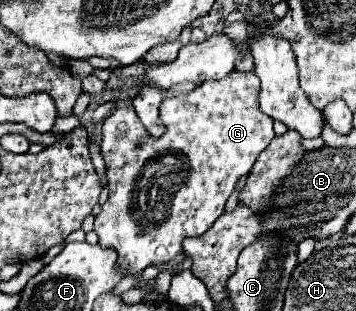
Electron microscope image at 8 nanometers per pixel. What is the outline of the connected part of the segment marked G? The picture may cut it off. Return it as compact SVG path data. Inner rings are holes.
M234 70L234 72L230 72L228 76L224 76L222 80L208 80L208 82L204 82L202 86L198 86L196 90L192 90L192 92L188 92L188 94L178 94L178 96L166 98L166 100L162 102L162 108L160 108L160 120L168 126L168 130L166 130L166 134L164 134L162 138L156 138L156 140L144 130L144 126L142 126L142 122L138 120L138 116L136 116L136 112L134 112L134 106L132 106L130 102L118 106L118 108L106 118L106 122L104 122L104 126L102 126L102 134L104 134L104 138L102 138L102 158L104 158L104 164L106 164L108 194L110 194L110 196L108 196L106 204L100 208L100 212L96 214L94 232L98 234L98 240L100 240L102 248L114 248L114 250L118 252L118 264L116 264L116 270L118 270L118 272L128 272L128 276L140 278L142 272L144 272L144 268L148 268L148 266L152 266L152 264L162 264L162 262L174 260L174 258L182 252L182 240L184 240L184 238L204 234L204 232L220 218L220 214L224 212L226 200L228 200L228 196L232 194L236 182L252 170L252 166L254 166L254 162L258 160L260 152L262 152L262 150L272 142L272 138L274 138L274 128L272 128L274 120L270 120L270 116L266 116L264 112L260 112L260 106L258 106L258 92L260 92L260 88L251 87L260 87L260 80L255 73Z

